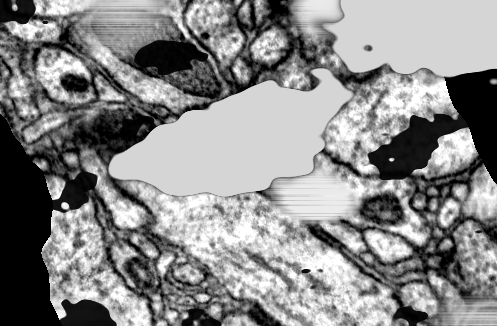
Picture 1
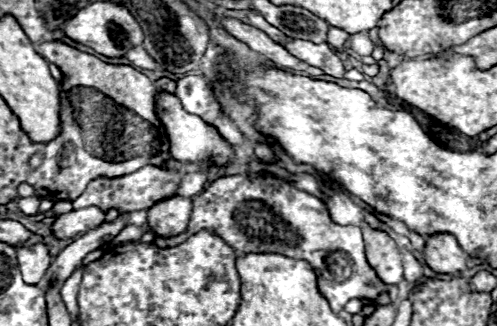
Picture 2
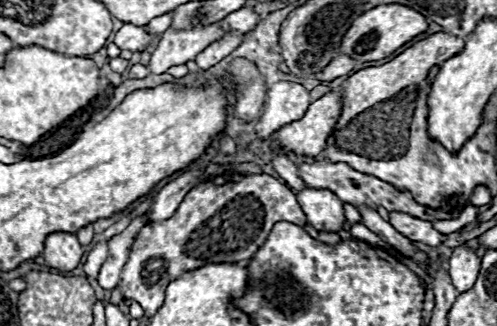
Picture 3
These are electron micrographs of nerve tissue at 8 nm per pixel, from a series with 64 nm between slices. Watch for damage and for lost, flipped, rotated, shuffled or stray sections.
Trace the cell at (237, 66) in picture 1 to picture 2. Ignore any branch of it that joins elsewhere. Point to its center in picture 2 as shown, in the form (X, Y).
(194, 181)

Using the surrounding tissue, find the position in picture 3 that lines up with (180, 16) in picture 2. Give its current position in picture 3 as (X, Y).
(306, 27)

